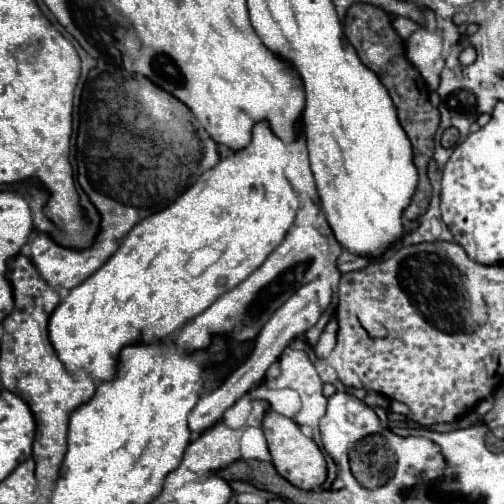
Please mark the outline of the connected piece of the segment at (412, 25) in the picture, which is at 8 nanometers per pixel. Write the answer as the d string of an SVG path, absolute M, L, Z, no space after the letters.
M394 16L392 24L404 40L406 40L414 31L420 28L420 25L401 16Z

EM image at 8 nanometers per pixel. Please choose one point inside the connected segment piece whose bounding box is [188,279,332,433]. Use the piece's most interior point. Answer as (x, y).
(303, 309)

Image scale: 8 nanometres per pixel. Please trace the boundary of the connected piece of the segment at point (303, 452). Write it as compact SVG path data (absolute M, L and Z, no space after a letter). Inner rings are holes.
M266 411L262 431L264 431L266 441L268 441L272 463L276 467L276 471L286 481L290 481L292 485L296 485L300 489L318 489L324 483L324 479L326 479L326 459L320 451L320 447L314 443L314 439L306 437L290 417L284 417L276 411Z

